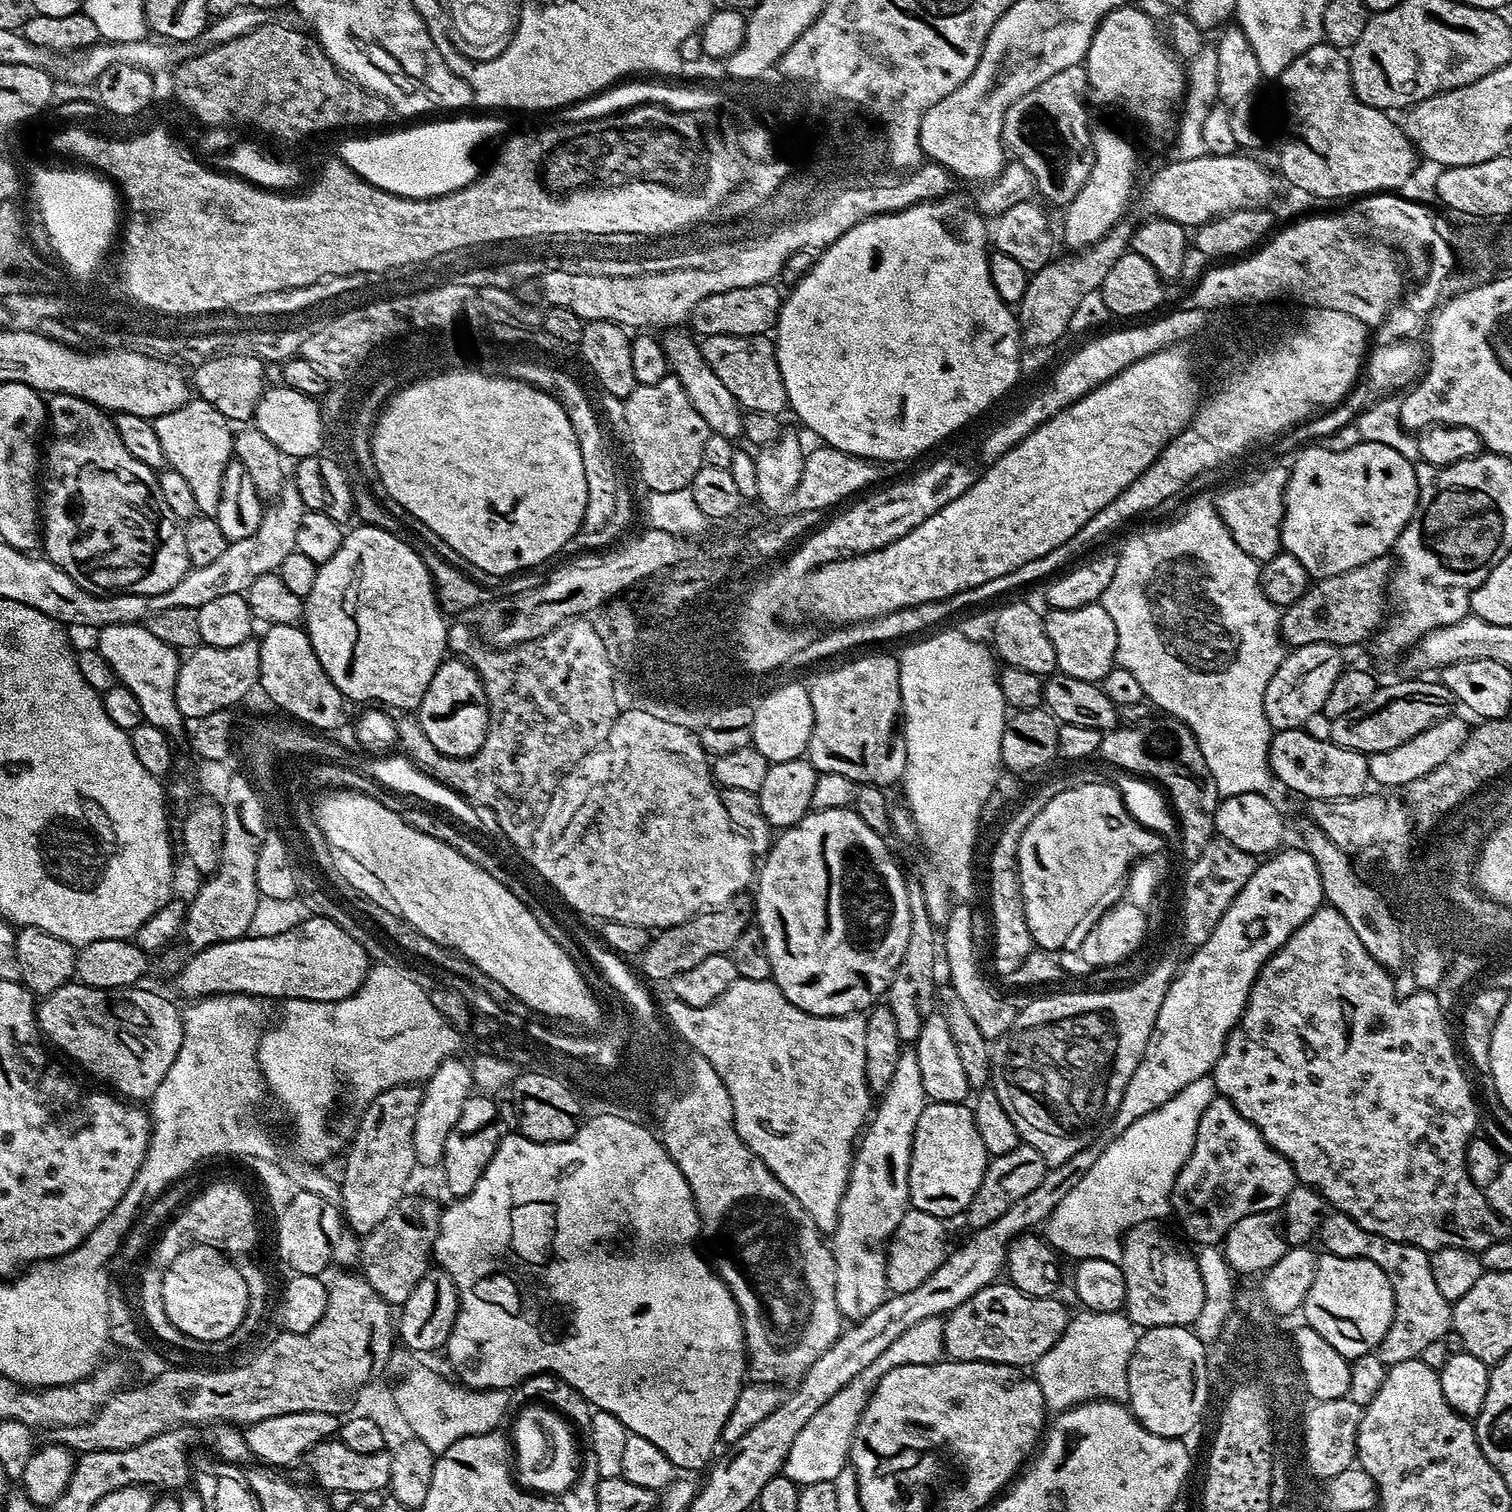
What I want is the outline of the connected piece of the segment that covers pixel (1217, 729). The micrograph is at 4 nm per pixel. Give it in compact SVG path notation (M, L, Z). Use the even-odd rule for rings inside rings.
M1196 496L1185 506L1184 513L1173 524L1164 524L1161 528L1152 528L1149 532L1140 532L1137 536L1130 537L1125 542L1120 556L1118 555L1114 578L1110 578L1110 586L1106 586L1106 590L1100 595L1099 603L1104 605L1106 614L1110 614L1114 630L1118 634L1116 664L1134 674L1134 679L1141 684L1149 703L1171 719L1180 720L1191 730L1202 750L1202 758L1206 758L1206 766L1214 778L1216 791L1221 797L1243 792L1264 792L1266 788L1264 784L1273 783L1274 780L1272 768L1268 764L1268 743L1272 740L1274 729L1264 713L1264 695L1270 678L1274 678L1278 666L1286 655L1286 645L1280 639L1282 612L1266 598L1261 565L1254 558L1250 558L1250 554L1246 554L1242 546L1238 546L1238 542L1234 542L1230 530L1220 521L1220 511L1217 510L1215 503L1204 496Z

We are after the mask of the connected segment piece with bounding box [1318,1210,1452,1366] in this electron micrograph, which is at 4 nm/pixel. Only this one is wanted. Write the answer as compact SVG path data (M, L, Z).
M1329 1211L1320 1223L1318 1241L1330 1256L1360 1256L1374 1262L1386 1274L1394 1290L1394 1318L1382 1338L1378 1355L1386 1366L1415 1360L1429 1342L1443 1340L1452 1326L1452 1304L1438 1291L1432 1273L1432 1257L1413 1244L1382 1238L1377 1232L1367 1232L1344 1212Z

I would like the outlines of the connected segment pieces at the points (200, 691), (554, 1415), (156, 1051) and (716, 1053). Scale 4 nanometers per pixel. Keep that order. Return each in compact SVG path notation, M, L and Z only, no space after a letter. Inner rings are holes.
M255 639L238 646L210 646L204 644L191 649L184 661L178 664L178 678L174 686L174 698L185 721L195 722L215 712L235 709L239 700L251 694L260 682L260 646Z
M525 1405L514 1422L512 1452L517 1483L527 1491L545 1495L560 1495L571 1488L580 1475L582 1456L573 1436L566 1430L569 1421L551 1407Z
M69 982L59 987L58 990L52 991L50 995L43 997L37 1005L37 1024L40 1025L41 1033L48 1037L64 1052L66 1052L76 1064L81 1064L86 1071L92 1076L97 1076L101 1080L101 1085L107 1086L115 1095L129 1102L148 1102L162 1086L162 1078L166 1078L166 1070L174 1066L174 1058L178 1056L184 1041L184 1019L181 1009L168 998L156 994L150 990L140 990L141 987L133 987L118 990L92 989L88 985L79 982Z
M738 978L732 983L730 990L726 990L726 994L722 994L717 1000L710 1002L710 1006L686 1006L686 1002L668 998L664 1006L662 1004L662 1016L670 1025L671 1031L675 1034L677 1032L693 1048L691 1051L695 1055L706 1058L706 1062L710 1062L710 1066L714 1066L718 1078L722 1078L722 1082L730 1094L730 1102L734 1106L734 1126L738 1130L742 1142L746 1142L746 1146L750 1146L754 1155L768 1167L770 1174L774 1174L774 1178L778 1178L778 1182L782 1182L782 1186L786 1186L786 1190L790 1190L790 1194L794 1194L794 1198L798 1198L802 1210L806 1210L806 1214L810 1214L810 1218L814 1218L814 1226L821 1234L834 1233L840 1221L840 1207L848 1185L848 1175L852 1169L854 1149L857 1147L858 1137L874 1108L874 1096L868 1089L866 1078L865 1017L860 1014L855 1016L815 1016L806 1010L798 1010L798 1006L794 1006L788 1001L786 994L782 994L782 990L778 990L778 986L771 978L767 980Z

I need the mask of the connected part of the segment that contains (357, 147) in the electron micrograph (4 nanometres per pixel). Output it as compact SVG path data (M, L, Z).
M505 115L484 116L486 117L442 118L439 119L442 120L440 122L420 124L405 131L370 138L350 138L339 144L336 156L374 188L386 190L394 196L414 197L419 200L444 196L476 180L480 174L476 150L480 145L511 133L509 120L502 117Z

